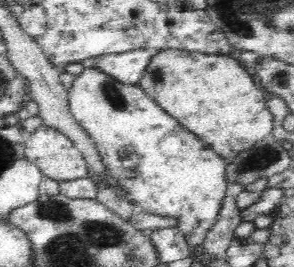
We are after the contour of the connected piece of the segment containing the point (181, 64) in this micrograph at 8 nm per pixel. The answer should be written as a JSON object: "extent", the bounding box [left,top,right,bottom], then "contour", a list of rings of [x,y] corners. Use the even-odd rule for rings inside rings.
{"extent":[138,50,272,164],"contour":[[[163,50],[155,55],[138,86],[181,127],[185,127],[222,157],[226,164],[232,163],[239,154],[253,147],[260,139],[270,137],[272,115],[267,101],[261,88],[254,84],[248,71],[238,62],[235,53],[221,57],[181,50]]]}

